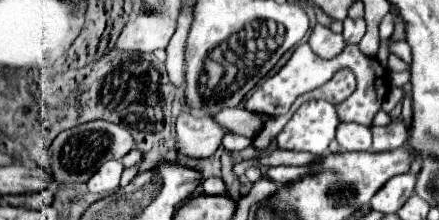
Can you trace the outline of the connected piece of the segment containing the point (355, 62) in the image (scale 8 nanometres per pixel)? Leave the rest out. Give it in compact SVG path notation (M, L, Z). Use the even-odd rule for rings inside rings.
M346 45L346 49L334 59L322 61L336 61L338 69L352 69L352 73L356 75L356 91L340 103L340 119L372 125L372 117L376 115L388 93L388 77L386 73L378 73L382 65L376 59L366 57L358 49L358 45Z

